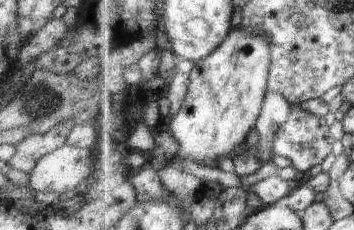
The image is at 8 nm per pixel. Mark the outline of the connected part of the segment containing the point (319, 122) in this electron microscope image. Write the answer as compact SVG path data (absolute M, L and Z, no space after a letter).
M296 107L273 142L273 150L275 154L290 158L302 173L308 173L334 153L334 141L325 118Z

